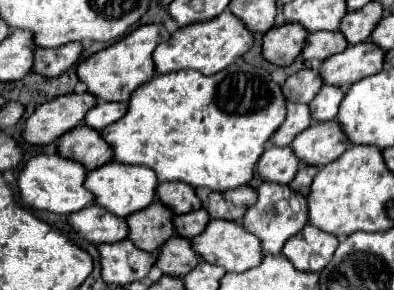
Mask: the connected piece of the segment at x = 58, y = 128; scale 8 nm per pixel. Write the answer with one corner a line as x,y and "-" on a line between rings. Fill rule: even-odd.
88,92
84,94
64,94
36,108
36,112
26,120
22,138
28,144
46,146
56,142
58,136
82,122
84,114
96,104
96,98

